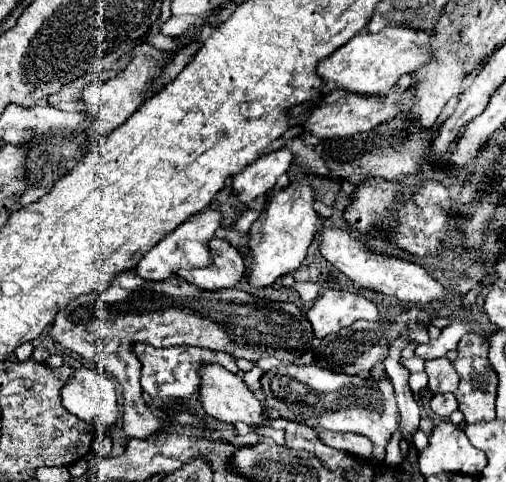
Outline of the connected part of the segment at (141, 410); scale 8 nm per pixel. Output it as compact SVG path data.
M135 270L121 272L109 282L109 288L105 292L89 292L81 294L75 300L71 300L57 316L49 330L49 336L59 342L63 348L77 352L83 358L95 360L99 366L103 366L107 372L111 372L117 382L123 388L123 432L125 436L133 438L147 438L159 428L165 426L165 420L157 418L143 402L141 396L141 368L133 346L137 342L147 342L151 346L197 346L213 352L225 352L235 358L245 358L251 362L257 362L263 356L275 356L283 364L293 364L305 350L313 344L311 324L307 324L307 316L295 306L295 304L283 304L283 302L269 302L255 298L241 290L201 290L177 276L171 276L171 280L151 282L143 280Z

